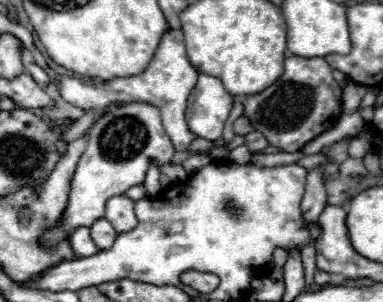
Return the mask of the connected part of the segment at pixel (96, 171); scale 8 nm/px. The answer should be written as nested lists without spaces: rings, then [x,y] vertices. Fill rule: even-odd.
[[[150,103],[120,105],[98,117],[88,133],[86,151],[80,157],[72,179],[66,217],[62,217],[56,227],[44,233],[42,243],[54,245],[60,239],[68,237],[76,227],[90,227],[94,221],[104,217],[104,205],[110,197],[124,195],[132,185],[142,185],[148,167],[152,163],[158,167],[170,163],[174,153],[176,151],[162,127],[160,111]]]

